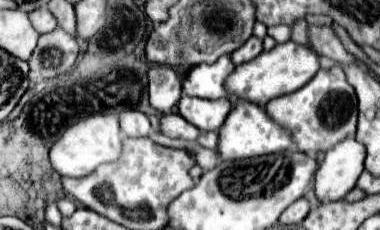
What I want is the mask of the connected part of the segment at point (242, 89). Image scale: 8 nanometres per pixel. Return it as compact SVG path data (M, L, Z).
M294 41L276 45L270 51L262 51L260 57L256 57L252 63L244 63L238 65L234 69L232 75L228 75L228 79L224 81L224 89L228 91L230 97L238 97L238 99L246 99L250 103L256 103L260 107L264 107L270 99L278 97L278 95L288 95L294 93L296 89L304 87L320 69L318 65L318 55Z

